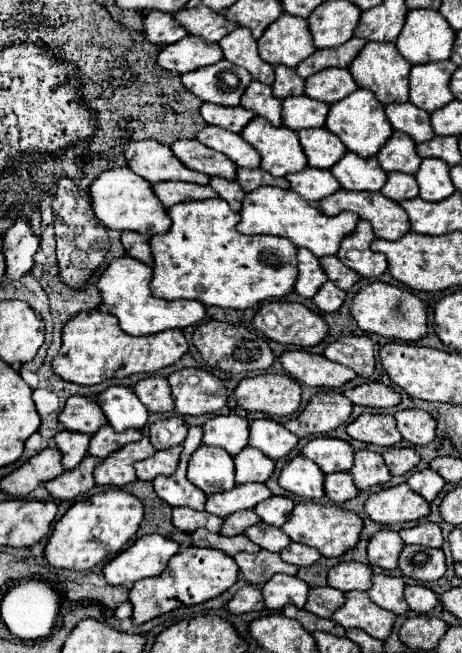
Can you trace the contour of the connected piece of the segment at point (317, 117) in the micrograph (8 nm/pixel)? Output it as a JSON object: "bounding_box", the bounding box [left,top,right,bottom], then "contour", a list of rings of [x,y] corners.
{"bounding_box":[282,95,328,129],"contour":[[[306,95],[288,97],[282,101],[282,125],[288,129],[312,129],[324,127],[328,105],[314,101]]]}

